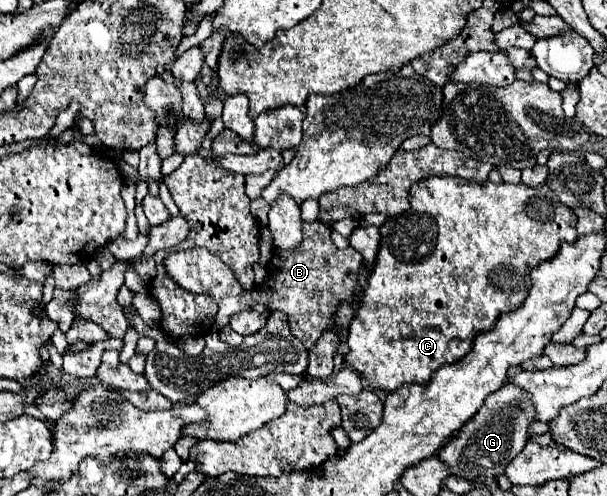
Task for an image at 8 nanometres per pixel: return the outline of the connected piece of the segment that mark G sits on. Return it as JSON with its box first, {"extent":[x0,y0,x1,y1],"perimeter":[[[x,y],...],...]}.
{"extent":[439,382,535,480],"perimeter":[[[507,382],[503,388],[487,396],[477,414],[467,420],[467,424],[459,430],[459,434],[439,452],[439,458],[451,466],[453,476],[463,476],[467,480],[475,480],[477,476],[491,474],[495,470],[495,478],[503,474],[507,464],[523,450],[529,440],[529,426],[535,420],[535,406],[519,386]]]}

